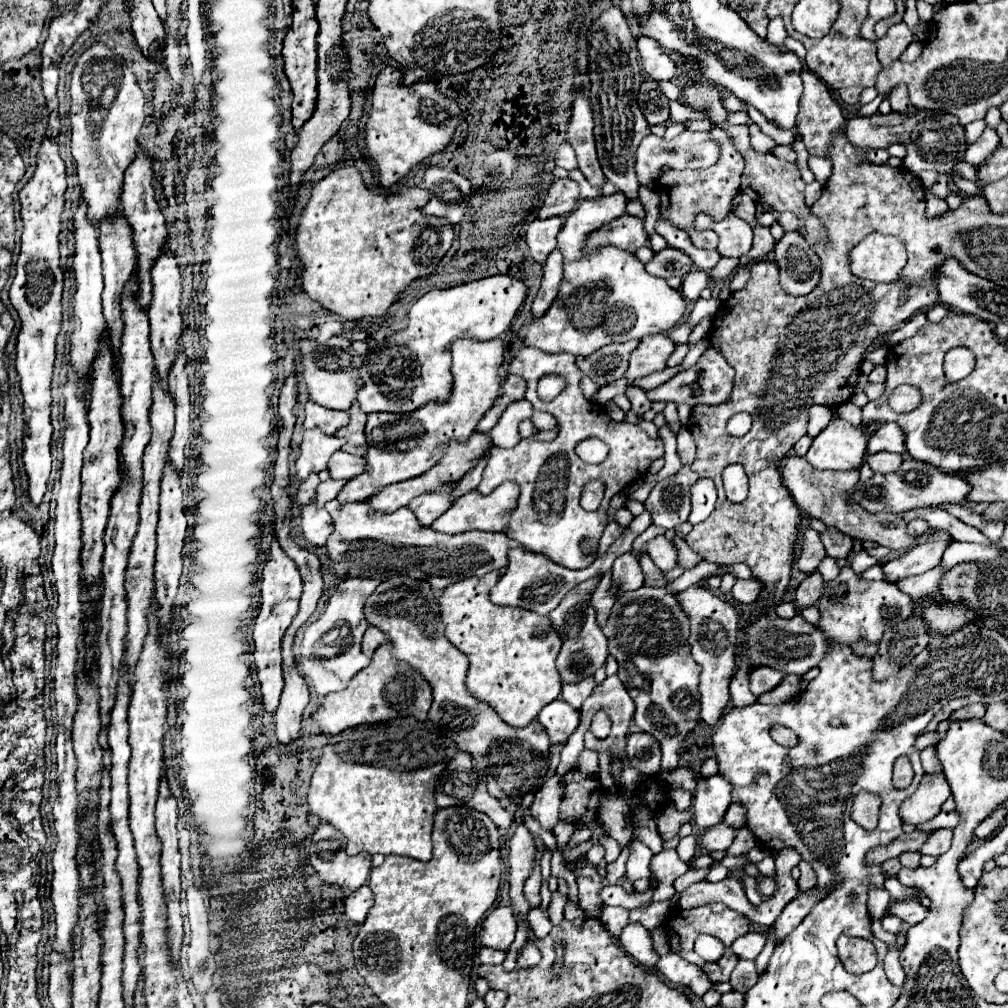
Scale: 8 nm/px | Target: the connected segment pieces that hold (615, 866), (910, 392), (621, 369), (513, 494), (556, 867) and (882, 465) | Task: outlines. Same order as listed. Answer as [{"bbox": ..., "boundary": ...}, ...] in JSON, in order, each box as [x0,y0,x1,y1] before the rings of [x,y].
[{"bbox":[606,848,628,884],"boundary":[[[628,848],[618,856],[618,860],[616,862],[612,862],[612,864],[608,864],[606,866],[606,880],[610,882],[610,884],[616,884],[620,878],[624,878],[624,868],[626,868],[626,858],[628,858]]]},{"bbox":[890,386,922,412],"boundary":[[[898,386],[890,396],[890,406],[896,412],[910,412],[922,404],[920,400],[922,400],[922,394],[914,386]]]},{"bbox":[576,340,638,386],"boundary":[[[628,340],[622,344],[608,344],[590,356],[578,356],[576,364],[598,386],[604,386],[624,376],[628,368],[628,358],[636,346],[638,346],[636,340]]]},{"bbox":[432,482,520,534],"boundary":[[[502,482],[498,488],[494,488],[490,494],[482,496],[478,490],[472,490],[464,496],[460,496],[448,512],[444,512],[434,524],[432,530],[444,532],[444,534],[462,534],[468,530],[486,530],[486,532],[508,532],[508,520],[512,510],[518,504],[520,488],[516,482]]]},{"bbox":[550,850,579,904],"boundary":[[[559,850],[555,851],[552,855],[550,865],[551,865],[551,875],[557,878],[563,878],[568,884],[568,897],[569,900],[578,904],[579,900],[577,898],[577,883],[576,878],[572,871],[562,864],[563,858]]]},{"bbox":[868,452,902,472],"boundary":[[[880,452],[880,454],[868,456],[868,464],[874,472],[894,472],[902,464],[902,456],[892,454],[892,452],[888,452],[888,454]]]}]

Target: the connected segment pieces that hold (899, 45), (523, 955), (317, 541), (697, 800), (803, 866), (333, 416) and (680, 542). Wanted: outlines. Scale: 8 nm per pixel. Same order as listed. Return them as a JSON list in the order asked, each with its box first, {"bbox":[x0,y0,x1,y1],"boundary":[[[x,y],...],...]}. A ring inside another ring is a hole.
[{"bbox":[876,22,914,68],"boundary":[[[900,22],[896,26],[890,28],[890,32],[876,42],[876,48],[878,48],[878,60],[882,64],[882,68],[886,68],[888,64],[896,62],[900,58],[900,54],[908,48],[908,44],[914,40],[910,28]]]},{"bbox":[518,940,540,966],"boundary":[[[526,940],[526,944],[520,948],[518,964],[520,966],[534,966],[538,962],[540,962],[540,950],[536,948],[536,944],[532,944],[530,940]]]},{"bbox":[302,504,334,546],"boundary":[[[314,504],[304,506],[304,510],[302,510],[302,532],[310,544],[324,546],[328,536],[334,532],[330,514],[324,508],[316,508]]]},{"bbox":[692,776,732,828],"boundary":[[[718,776],[712,778],[698,778],[698,788],[692,800],[694,822],[698,828],[716,826],[724,820],[724,814],[732,802],[732,784]]]},{"bbox":[798,860,816,892],"boundary":[[[802,860],[802,862],[798,864],[798,868],[800,868],[800,872],[802,872],[802,876],[800,876],[800,880],[798,880],[800,892],[806,892],[806,890],[814,888],[814,886],[816,886],[816,872],[814,872],[814,868],[812,868],[806,860]]]},{"bbox":[304,402,350,436],"boundary":[[[306,402],[306,418],[304,418],[304,428],[318,428],[322,430],[326,436],[334,436],[342,426],[346,426],[350,422],[348,412],[340,412],[340,410],[330,410],[324,408],[316,402]]]},{"bbox":[674,536,704,570],"boundary":[[[676,536],[674,538],[674,546],[676,546],[676,550],[678,550],[678,566],[682,568],[682,570],[690,570],[690,568],[694,568],[696,564],[700,564],[704,558],[698,554],[698,552],[694,552],[688,544],[686,544],[686,540],[684,538],[680,538],[680,536]]]}]

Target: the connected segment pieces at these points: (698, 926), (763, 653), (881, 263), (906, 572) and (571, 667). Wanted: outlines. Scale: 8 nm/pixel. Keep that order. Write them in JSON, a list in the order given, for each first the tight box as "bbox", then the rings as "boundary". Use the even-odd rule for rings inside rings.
[{"bbox":[664,904,752,984],"boundary":[[[706,904],[706,906],[690,908],[690,910],[678,910],[678,908],[676,908],[676,910],[672,910],[672,914],[674,914],[674,916],[680,916],[680,918],[668,918],[668,920],[664,922],[664,930],[666,930],[666,936],[668,936],[670,950],[672,950],[674,954],[682,956],[684,960],[700,966],[706,974],[712,974],[716,968],[722,968],[722,970],[724,970],[724,976],[708,976],[708,978],[710,978],[714,984],[718,984],[718,982],[728,982],[730,972],[732,972],[734,966],[736,966],[734,962],[738,962],[738,958],[736,958],[736,954],[730,950],[730,946],[732,946],[732,942],[734,942],[736,938],[740,938],[740,936],[744,936],[744,934],[750,932],[750,928],[752,928],[752,926],[750,926],[750,920],[748,920],[746,916],[740,916],[738,912],[730,910],[730,908],[724,906],[724,904]],[[700,934],[710,934],[710,936],[718,938],[718,940],[724,944],[724,954],[722,954],[722,958],[720,958],[718,962],[706,962],[706,960],[702,960],[702,958],[694,952],[694,942],[696,942],[696,938],[698,938]]]},{"bbox":[746,614,828,674],"boundary":[[[800,614],[794,618],[760,616],[746,626],[748,634],[748,656],[754,666],[768,666],[784,674],[806,674],[810,668],[818,666],[828,652],[828,638],[814,624],[808,624]]]},{"bbox":[848,232,906,282],"boundary":[[[874,232],[856,244],[848,260],[852,274],[858,278],[893,282],[900,279],[906,264],[906,248],[900,238]]]},{"bbox":[882,530,950,582],"boundary":[[[932,530],[932,536],[926,536],[916,548],[910,548],[906,554],[900,558],[888,560],[882,570],[884,570],[884,580],[886,582],[898,582],[908,576],[922,574],[930,568],[936,568],[940,564],[940,558],[950,544],[950,536],[944,530]]]},{"bbox":[550,580,608,682],"boundary":[[[596,580],[582,582],[558,604],[556,610],[550,612],[550,620],[558,628],[558,634],[562,638],[562,650],[558,654],[556,666],[564,682],[580,682],[586,676],[592,676],[608,658],[608,640],[598,628],[596,612],[590,604],[590,590],[594,586],[596,586]]]}]

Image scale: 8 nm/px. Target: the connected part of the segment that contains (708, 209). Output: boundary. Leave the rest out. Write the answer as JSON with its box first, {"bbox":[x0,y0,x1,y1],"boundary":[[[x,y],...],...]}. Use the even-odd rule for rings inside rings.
{"bbox":[660,126,744,250],"boundary":[[[714,126],[710,132],[712,136],[716,136],[716,140],[720,140],[720,148],[722,148],[720,164],[714,164],[712,168],[706,168],[706,170],[671,169],[660,176],[660,180],[670,183],[667,184],[668,186],[662,186],[660,216],[664,220],[670,220],[674,226],[686,230],[696,248],[706,248],[706,250],[714,250],[718,246],[718,234],[714,230],[696,230],[694,218],[698,214],[708,214],[712,220],[726,218],[730,214],[730,204],[734,196],[740,192],[740,176],[744,170],[744,156],[736,150],[728,132],[718,126]]]}

